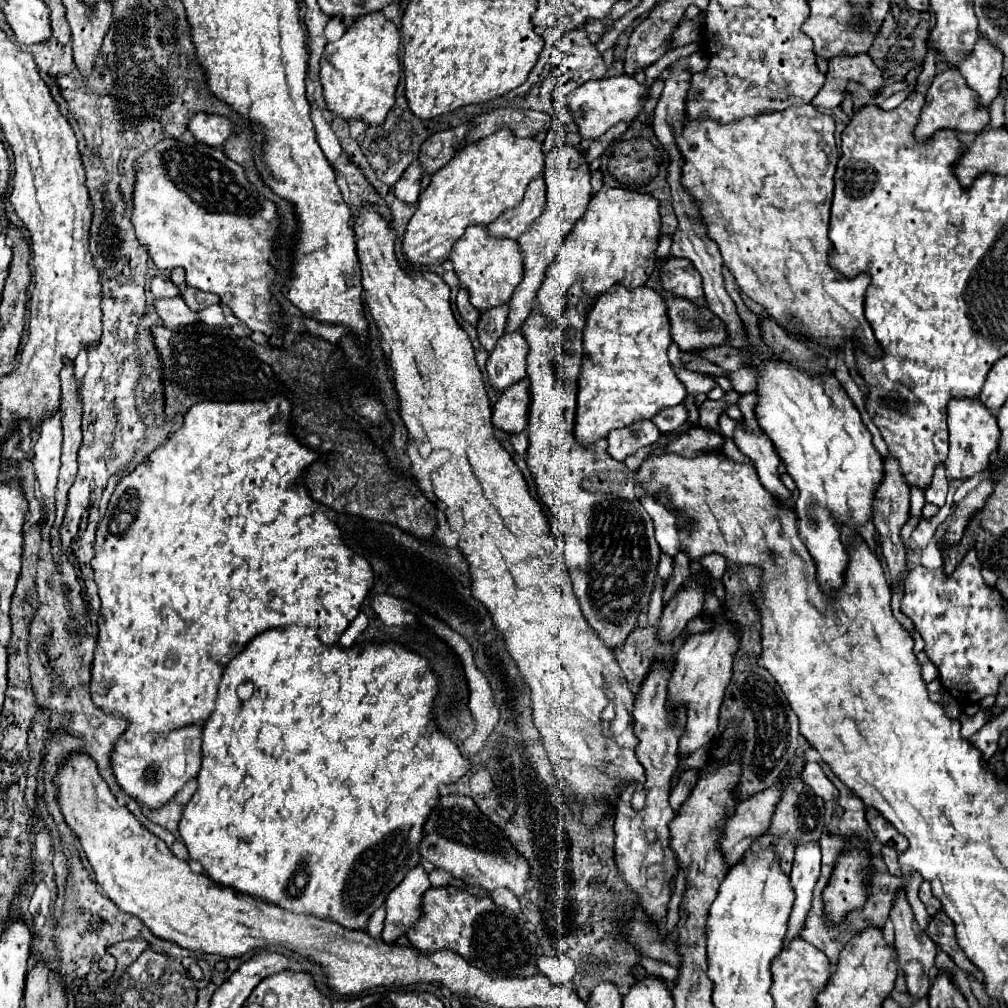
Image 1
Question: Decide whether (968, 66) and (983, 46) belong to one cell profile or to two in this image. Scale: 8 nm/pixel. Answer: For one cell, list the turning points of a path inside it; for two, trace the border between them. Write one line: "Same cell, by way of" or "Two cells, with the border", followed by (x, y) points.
Same cell, by way of (970, 70), (982, 73)

